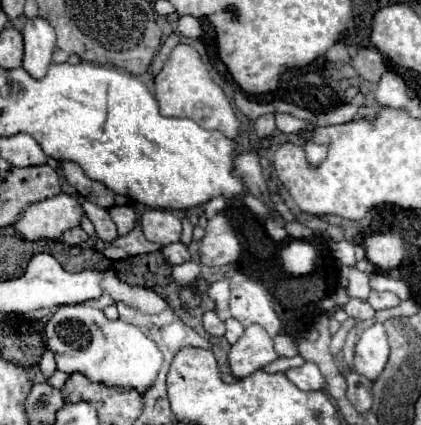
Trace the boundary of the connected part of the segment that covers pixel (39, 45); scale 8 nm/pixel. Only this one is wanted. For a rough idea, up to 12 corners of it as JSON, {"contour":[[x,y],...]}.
{"contour":[[44,19],[22,29],[22,67],[42,79],[52,63],[56,33]]}

